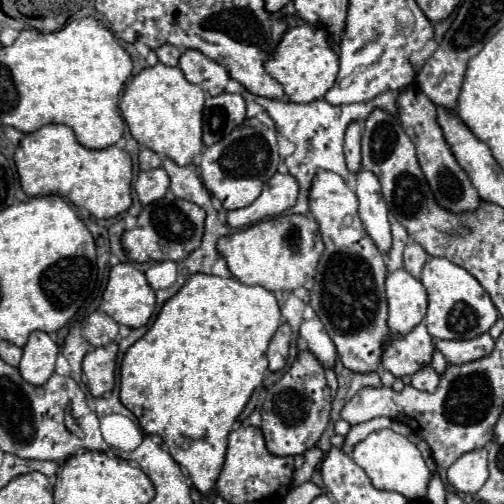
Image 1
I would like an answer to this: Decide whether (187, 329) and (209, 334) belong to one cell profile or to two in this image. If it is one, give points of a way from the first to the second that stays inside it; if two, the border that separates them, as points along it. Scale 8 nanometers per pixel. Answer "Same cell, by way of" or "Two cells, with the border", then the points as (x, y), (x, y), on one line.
Same cell, by way of (198, 329)

